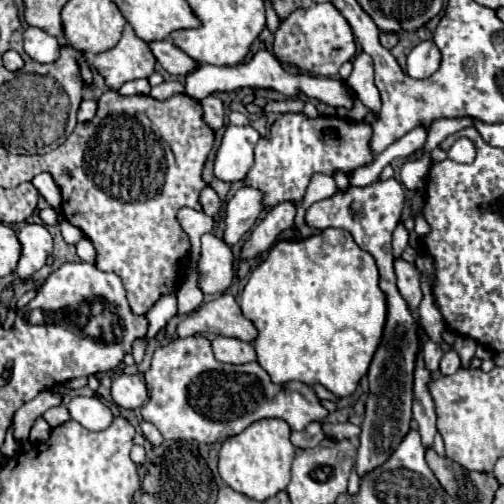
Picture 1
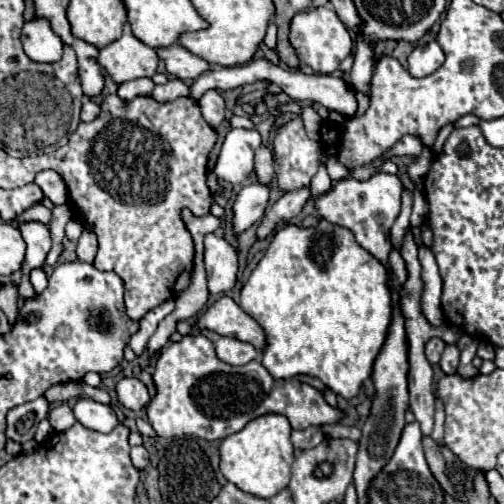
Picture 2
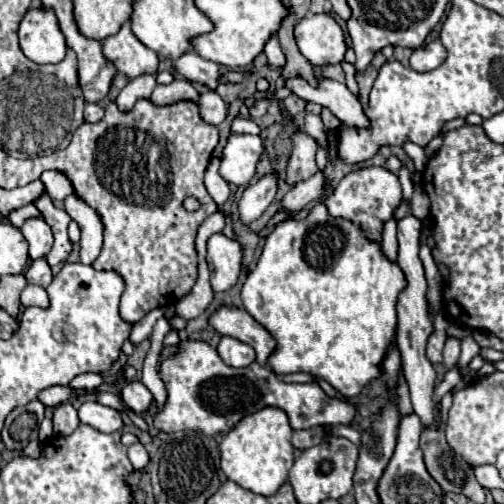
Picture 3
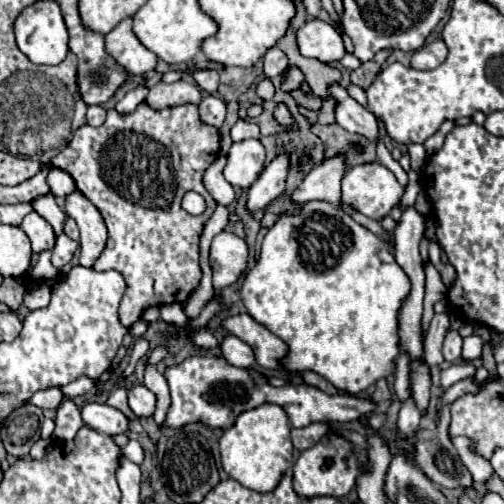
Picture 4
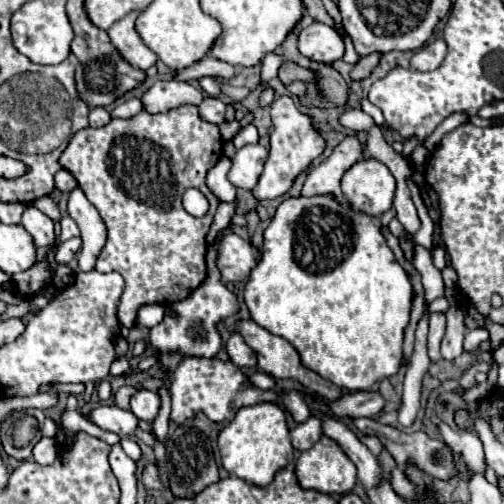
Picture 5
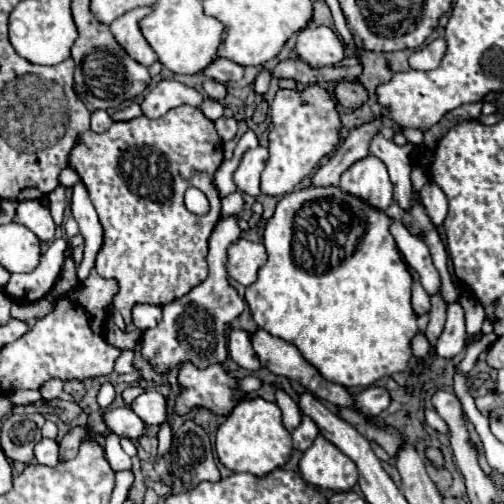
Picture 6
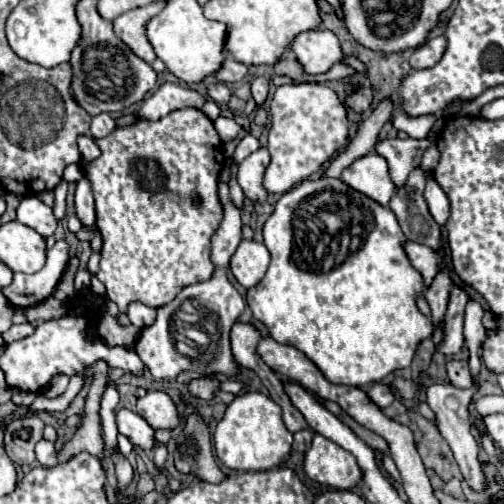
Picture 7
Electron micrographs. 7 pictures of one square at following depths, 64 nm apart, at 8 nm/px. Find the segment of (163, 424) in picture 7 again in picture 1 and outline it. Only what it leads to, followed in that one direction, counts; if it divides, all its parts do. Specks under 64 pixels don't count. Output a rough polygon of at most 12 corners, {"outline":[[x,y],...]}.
{"outline":[[122,374],[112,382],[118,406],[136,410],[148,400],[138,376]]}

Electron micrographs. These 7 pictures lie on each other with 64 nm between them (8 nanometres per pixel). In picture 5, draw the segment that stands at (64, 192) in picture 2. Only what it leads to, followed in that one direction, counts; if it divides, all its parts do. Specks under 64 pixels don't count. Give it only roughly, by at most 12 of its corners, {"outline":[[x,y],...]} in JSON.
{"outline":[[60,170],[54,176],[60,192],[72,192],[78,184],[72,172]]}

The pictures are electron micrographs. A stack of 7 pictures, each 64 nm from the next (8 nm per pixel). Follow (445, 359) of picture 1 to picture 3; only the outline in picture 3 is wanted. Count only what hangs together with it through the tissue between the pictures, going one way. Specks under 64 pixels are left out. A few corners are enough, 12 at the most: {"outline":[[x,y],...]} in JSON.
{"outline":[[448,338],[444,346],[444,366],[456,366],[460,340]]}

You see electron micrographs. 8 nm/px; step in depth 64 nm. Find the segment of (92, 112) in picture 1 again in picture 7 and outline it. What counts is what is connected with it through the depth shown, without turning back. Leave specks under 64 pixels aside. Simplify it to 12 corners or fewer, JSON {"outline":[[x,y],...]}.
{"outline":[[98,114],[92,118],[90,134],[104,138],[116,122],[110,114]]}

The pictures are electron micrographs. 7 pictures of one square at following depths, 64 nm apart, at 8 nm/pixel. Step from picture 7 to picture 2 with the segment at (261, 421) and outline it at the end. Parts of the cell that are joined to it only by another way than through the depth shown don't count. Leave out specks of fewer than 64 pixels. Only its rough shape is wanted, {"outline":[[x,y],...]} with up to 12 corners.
{"outline":[[284,414],[252,418],[220,444],[220,472],[272,498],[294,448]]}

